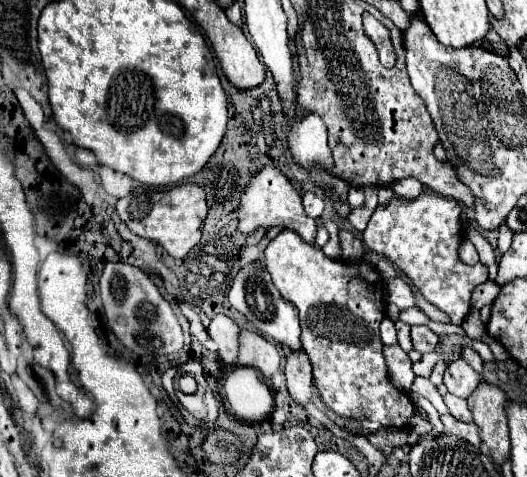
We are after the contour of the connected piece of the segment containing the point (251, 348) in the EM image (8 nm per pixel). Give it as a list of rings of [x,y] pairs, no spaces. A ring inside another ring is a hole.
[[[241,331],[241,347],[239,347],[239,365],[257,369],[265,379],[271,379],[279,371],[279,349],[261,337],[259,333]]]

